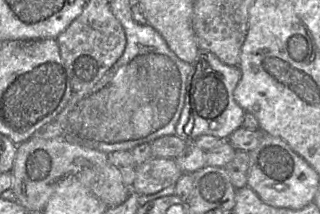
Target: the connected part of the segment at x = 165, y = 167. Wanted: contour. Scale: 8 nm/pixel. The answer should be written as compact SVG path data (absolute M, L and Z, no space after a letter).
M152 157L136 167L131 191L138 195L152 195L175 185L182 175L175 160Z

